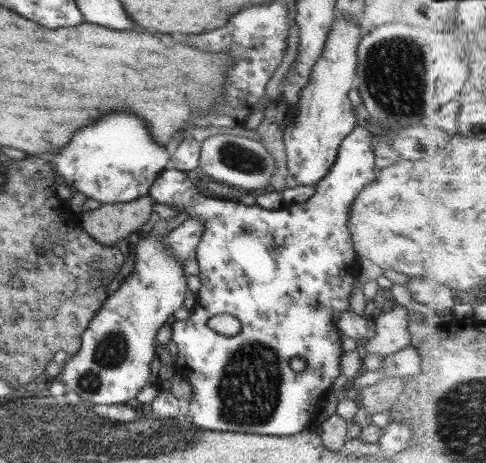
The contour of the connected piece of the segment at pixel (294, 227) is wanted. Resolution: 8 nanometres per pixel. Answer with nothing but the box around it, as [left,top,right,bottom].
[147,125,375,437]

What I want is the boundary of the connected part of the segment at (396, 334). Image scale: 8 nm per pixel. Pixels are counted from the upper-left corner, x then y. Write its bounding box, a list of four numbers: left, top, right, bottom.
[364,298,410,359]

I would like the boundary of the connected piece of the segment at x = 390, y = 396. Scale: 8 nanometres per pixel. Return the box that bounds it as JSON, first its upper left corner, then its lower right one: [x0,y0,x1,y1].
[357,376,402,415]

